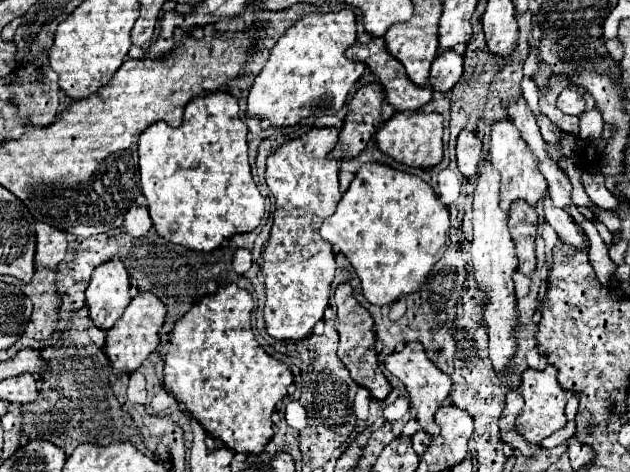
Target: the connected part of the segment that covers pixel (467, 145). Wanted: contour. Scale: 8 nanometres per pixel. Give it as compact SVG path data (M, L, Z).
M463 129L457 137L457 167L467 179L471 179L477 175L479 161L481 161L481 141L475 137L473 131Z

